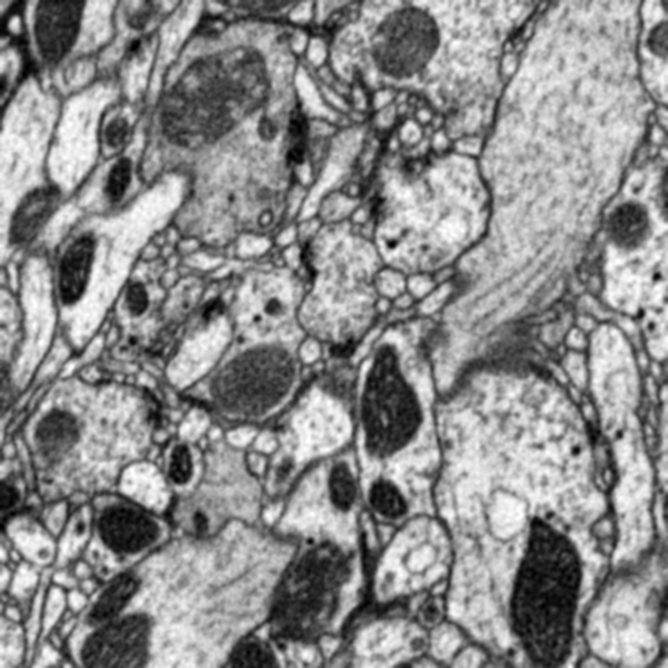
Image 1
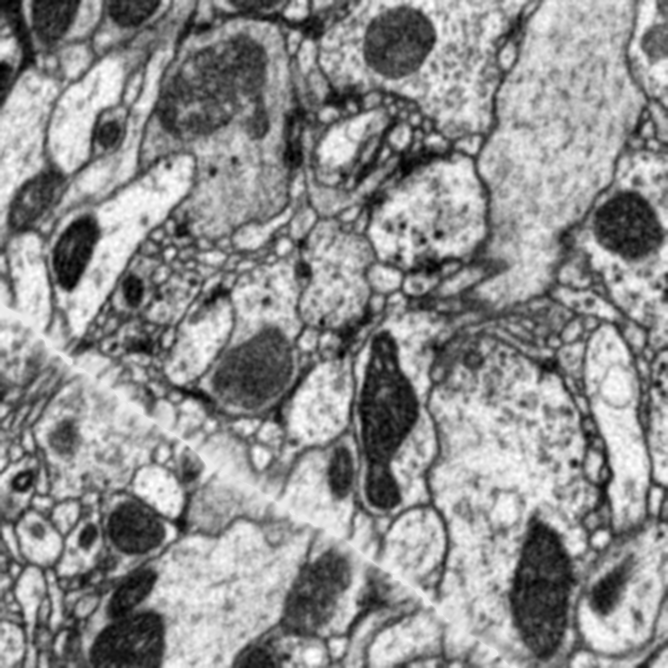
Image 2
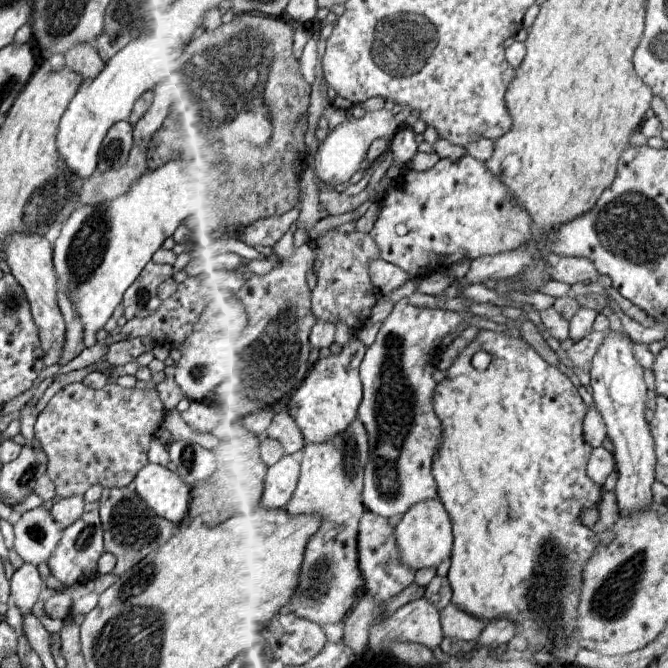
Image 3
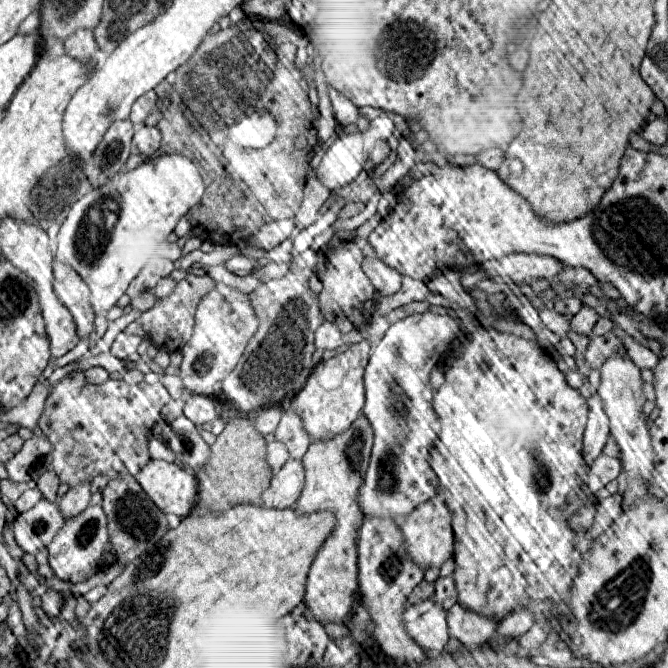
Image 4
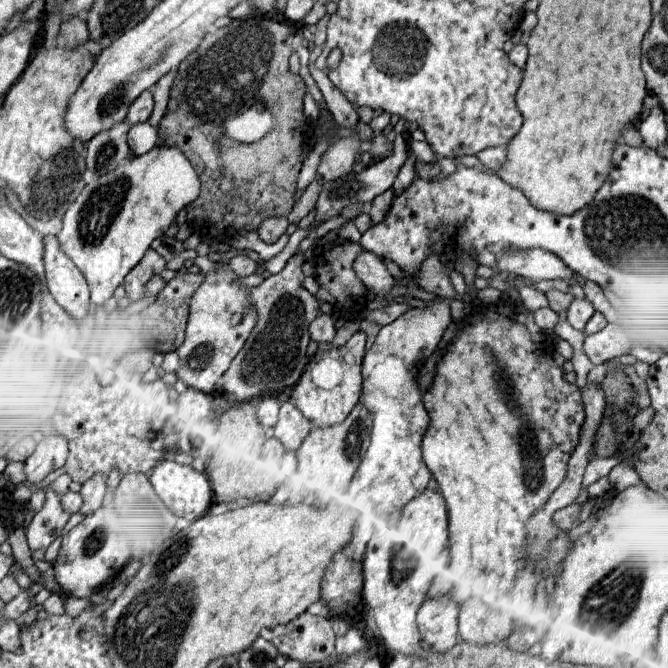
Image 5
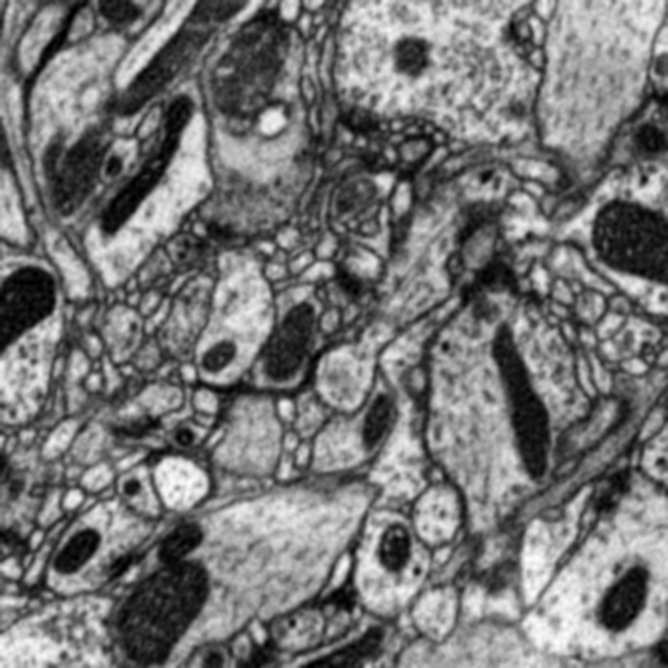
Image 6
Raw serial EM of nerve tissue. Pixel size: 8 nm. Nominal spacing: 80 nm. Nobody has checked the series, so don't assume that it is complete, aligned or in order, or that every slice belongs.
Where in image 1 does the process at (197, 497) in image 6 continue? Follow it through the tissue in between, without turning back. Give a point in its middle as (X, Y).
(143, 483)

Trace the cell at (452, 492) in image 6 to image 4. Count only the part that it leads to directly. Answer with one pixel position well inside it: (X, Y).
(428, 533)

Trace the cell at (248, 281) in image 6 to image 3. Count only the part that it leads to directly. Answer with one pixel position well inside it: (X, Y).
(209, 356)

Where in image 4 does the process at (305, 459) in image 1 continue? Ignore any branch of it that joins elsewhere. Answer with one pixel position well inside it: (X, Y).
(334, 398)

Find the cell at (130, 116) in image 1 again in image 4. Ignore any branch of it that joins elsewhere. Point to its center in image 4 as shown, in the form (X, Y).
(111, 156)

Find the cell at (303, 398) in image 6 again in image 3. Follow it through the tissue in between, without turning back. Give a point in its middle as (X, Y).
(283, 429)

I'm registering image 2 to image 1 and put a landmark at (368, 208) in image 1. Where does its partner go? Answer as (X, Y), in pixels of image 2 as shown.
(362, 203)

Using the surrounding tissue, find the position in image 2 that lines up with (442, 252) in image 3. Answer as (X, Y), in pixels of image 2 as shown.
(437, 252)

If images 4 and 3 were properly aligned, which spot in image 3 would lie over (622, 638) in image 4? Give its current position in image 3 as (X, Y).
(621, 633)

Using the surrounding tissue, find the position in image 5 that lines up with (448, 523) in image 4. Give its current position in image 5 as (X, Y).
(441, 520)

